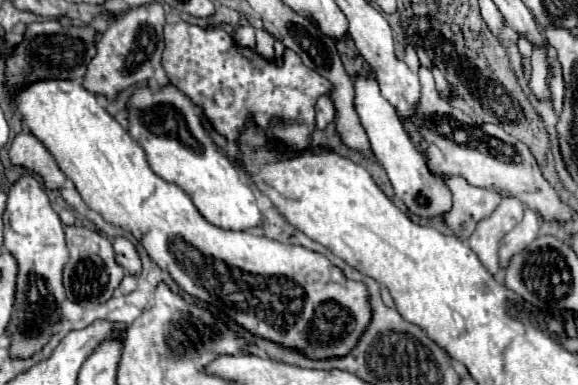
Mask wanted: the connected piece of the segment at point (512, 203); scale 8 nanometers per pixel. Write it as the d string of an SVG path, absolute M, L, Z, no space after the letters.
M503 198L489 218L481 220L469 238L471 250L477 254L481 264L497 276L499 272L499 246L503 236L523 218L525 206L517 198Z

